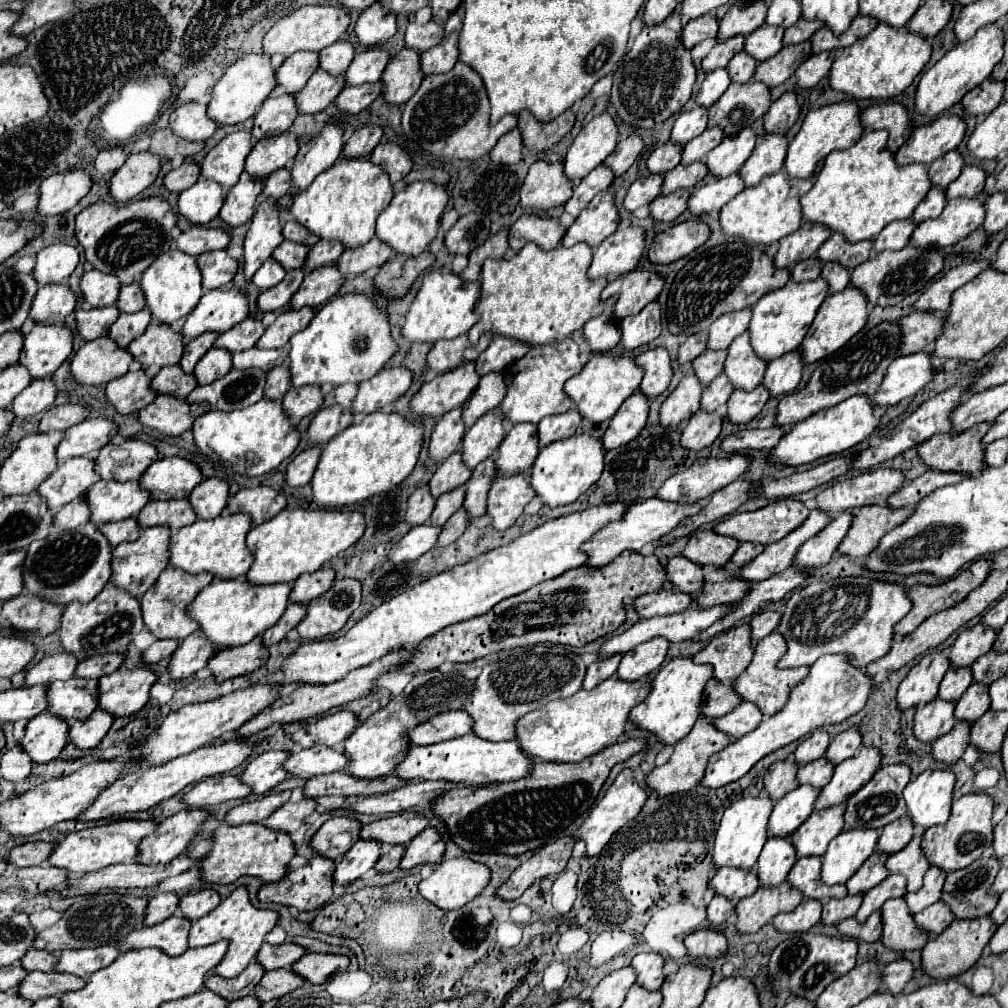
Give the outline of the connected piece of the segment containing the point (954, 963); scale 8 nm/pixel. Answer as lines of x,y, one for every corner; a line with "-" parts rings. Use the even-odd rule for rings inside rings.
980,917
980,929
978,931
970,931
970,919
956,919
944,933
938,935
938,939
928,941
924,951
922,951
922,963
924,963
924,971
934,977
934,979
948,979
952,975
958,975
966,969
970,969
978,957
982,955
982,949
988,945
988,941
992,939
992,935
996,933
998,925
992,923
990,917

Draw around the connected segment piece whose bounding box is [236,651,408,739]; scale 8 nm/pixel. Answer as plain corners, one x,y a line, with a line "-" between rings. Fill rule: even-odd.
390,651
388,655
384,655
384,659
378,659
376,663
370,663
368,667
358,667
356,671
350,671
348,675
344,675
342,679
338,679
334,683
296,687
290,693
280,695
280,699
276,699
274,703
270,703
268,707
264,707
264,711
260,711
260,715
256,715
248,723
244,723
236,731
236,737
248,739
248,737
254,737
254,735
270,729
272,725
290,725
290,723
298,723
298,721
308,721
308,719
312,719
316,715
322,715
322,713
330,711
332,707
342,707
348,701
354,701
358,697
364,697
364,695
368,695
376,687
376,679
380,675
392,671
392,667
396,669
398,663
402,663
404,659
408,659
408,651

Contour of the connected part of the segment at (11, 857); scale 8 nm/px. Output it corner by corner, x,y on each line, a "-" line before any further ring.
24,843
24,845
18,845
14,847
8,855
6,855
6,861
8,865
14,865
14,867
34,867
34,865
42,865
44,859
48,859
48,855
52,853
54,849
54,843

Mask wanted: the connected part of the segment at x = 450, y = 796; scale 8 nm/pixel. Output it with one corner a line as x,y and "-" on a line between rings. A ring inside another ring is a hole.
628,739
580,763
536,761
530,773
516,781
492,783
488,787
452,787
432,801
432,811
446,823
452,841
466,853
502,853
516,857
542,847
542,841
556,839
558,831
588,813
610,769
642,751
644,745
642,739

